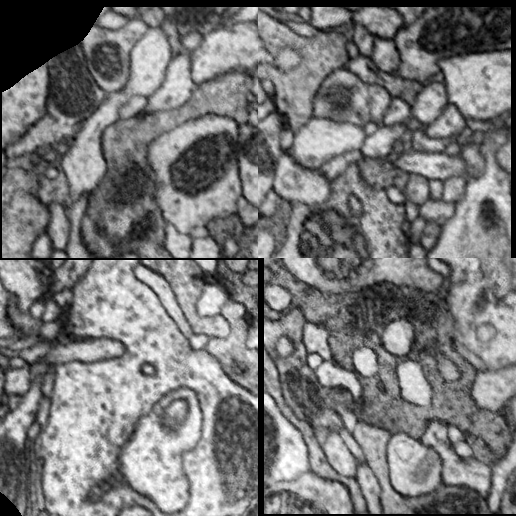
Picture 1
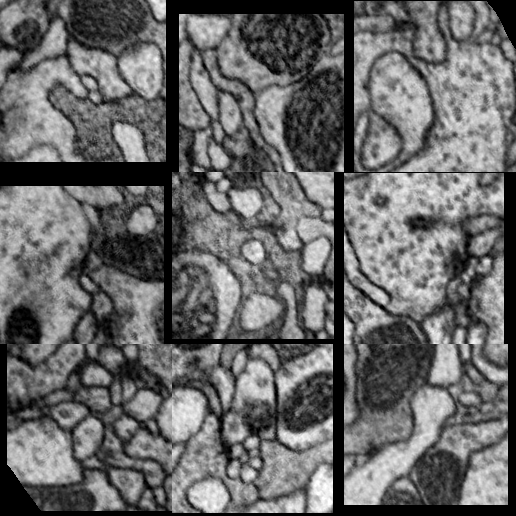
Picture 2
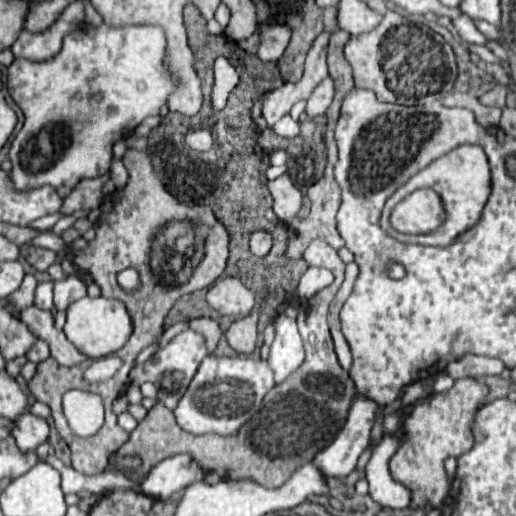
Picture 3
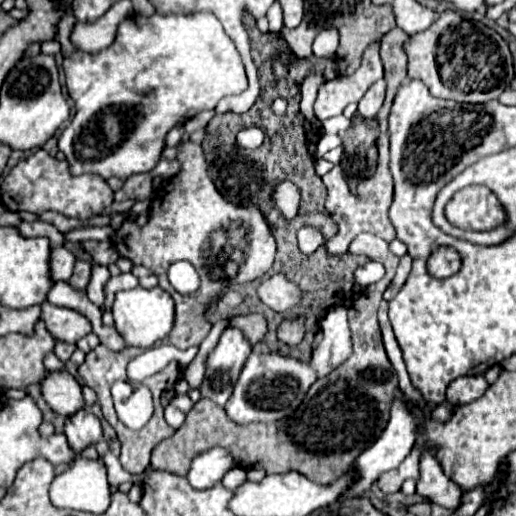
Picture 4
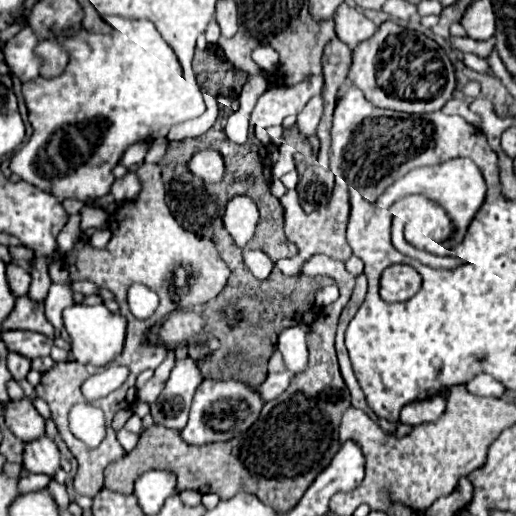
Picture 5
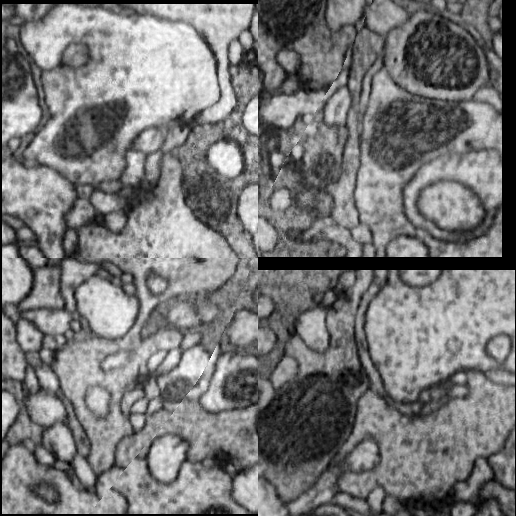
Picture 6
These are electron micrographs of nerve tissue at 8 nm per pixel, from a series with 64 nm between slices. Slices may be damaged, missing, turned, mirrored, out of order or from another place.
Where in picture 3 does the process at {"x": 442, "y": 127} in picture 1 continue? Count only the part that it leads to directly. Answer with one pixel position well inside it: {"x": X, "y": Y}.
{"x": 3, "y": 250}

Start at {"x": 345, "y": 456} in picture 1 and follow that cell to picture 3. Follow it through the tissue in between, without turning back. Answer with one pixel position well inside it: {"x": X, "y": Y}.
{"x": 320, "y": 102}

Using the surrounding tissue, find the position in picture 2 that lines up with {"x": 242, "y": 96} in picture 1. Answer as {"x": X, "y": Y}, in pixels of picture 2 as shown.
{"x": 265, "y": 466}

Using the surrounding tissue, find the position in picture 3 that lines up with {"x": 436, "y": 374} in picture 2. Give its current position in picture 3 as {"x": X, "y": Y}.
{"x": 331, "y": 454}

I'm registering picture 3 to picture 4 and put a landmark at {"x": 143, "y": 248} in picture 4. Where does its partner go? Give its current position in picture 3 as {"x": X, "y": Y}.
{"x": 93, "y": 255}

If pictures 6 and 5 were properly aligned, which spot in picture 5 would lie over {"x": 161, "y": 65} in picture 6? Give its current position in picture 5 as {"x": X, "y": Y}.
{"x": 144, "y": 78}

